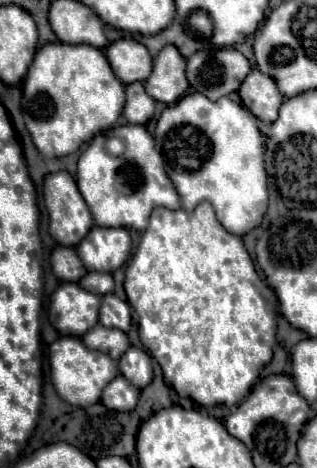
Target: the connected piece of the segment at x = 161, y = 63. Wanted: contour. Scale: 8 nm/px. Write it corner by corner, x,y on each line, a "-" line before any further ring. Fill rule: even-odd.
165,46
155,58
153,72
145,80
145,90
153,100
163,104
175,104
189,88
185,78
185,58
175,46

